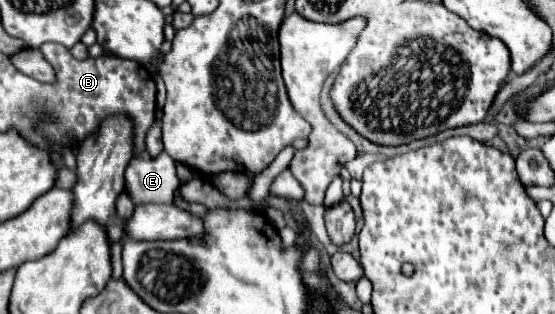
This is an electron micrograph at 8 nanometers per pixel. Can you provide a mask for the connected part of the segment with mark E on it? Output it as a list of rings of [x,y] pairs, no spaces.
[[[142,151],[126,167],[126,193],[132,197],[134,205],[172,203],[178,185],[176,163],[166,153],[150,157],[148,151]]]

